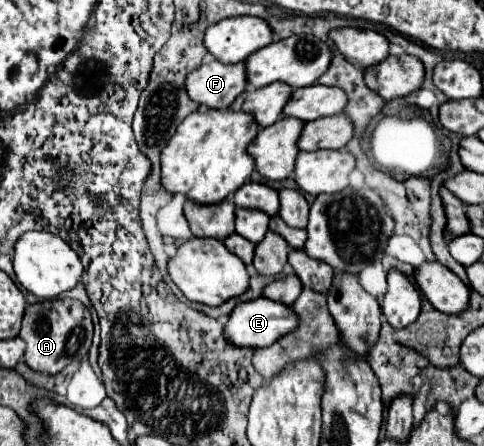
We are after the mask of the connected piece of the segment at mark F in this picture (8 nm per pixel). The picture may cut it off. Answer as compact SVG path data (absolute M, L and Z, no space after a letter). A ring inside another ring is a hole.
M210 62L196 68L188 80L186 90L190 98L208 108L228 108L234 98L246 88L246 64Z

